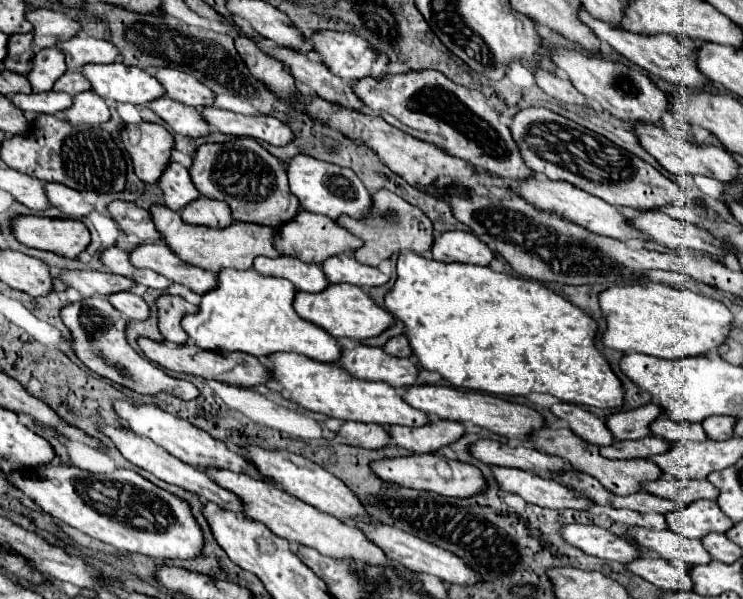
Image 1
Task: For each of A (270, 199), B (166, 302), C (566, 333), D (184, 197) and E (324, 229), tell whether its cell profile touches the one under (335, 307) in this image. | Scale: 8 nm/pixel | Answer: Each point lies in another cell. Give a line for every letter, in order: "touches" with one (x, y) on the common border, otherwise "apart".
A: apart
B: apart
C: touches (389, 312)
D: apart
E: apart

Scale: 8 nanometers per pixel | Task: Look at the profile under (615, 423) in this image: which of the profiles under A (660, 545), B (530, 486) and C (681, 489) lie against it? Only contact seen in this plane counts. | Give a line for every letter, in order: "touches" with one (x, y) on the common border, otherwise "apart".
A: apart
B: apart
C: apart

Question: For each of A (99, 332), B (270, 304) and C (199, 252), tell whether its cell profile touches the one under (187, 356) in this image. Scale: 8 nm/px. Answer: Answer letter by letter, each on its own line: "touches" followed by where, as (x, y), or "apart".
A: touches (153, 361)
B: touches (224, 352)
C: apart

